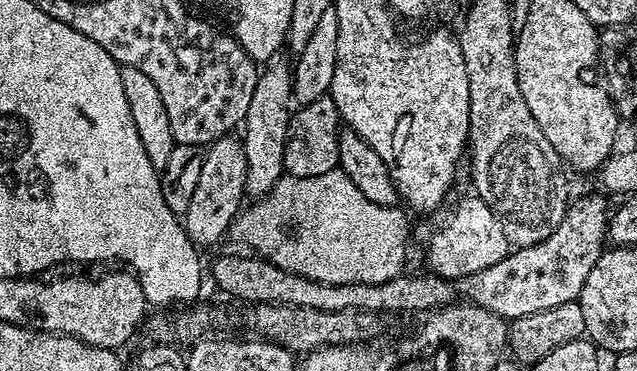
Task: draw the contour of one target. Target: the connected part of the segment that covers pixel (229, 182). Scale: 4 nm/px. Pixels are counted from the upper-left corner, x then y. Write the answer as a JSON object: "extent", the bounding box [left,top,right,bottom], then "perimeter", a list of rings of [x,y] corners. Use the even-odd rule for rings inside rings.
{"extent":[183,138,247,249],"perimeter":[[[233,138],[217,139],[208,144],[203,169],[199,172],[199,181],[195,184],[195,193],[191,197],[191,205],[187,205],[187,213],[183,216],[183,226],[189,240],[201,249],[230,234],[233,221],[247,199],[247,157],[242,140]]]}

